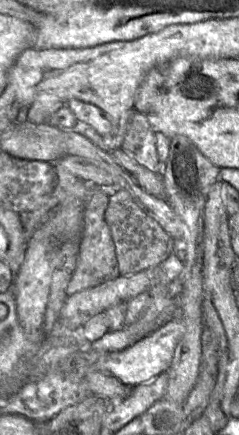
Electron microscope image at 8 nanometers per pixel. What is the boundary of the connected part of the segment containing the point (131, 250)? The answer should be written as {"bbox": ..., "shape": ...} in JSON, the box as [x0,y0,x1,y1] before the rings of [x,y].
{"bbox":[106,189,175,276],"shape":[[[120,189],[110,196],[106,221],[115,244],[120,276],[151,271],[175,252],[175,240],[161,225],[142,210],[131,194]]]}

